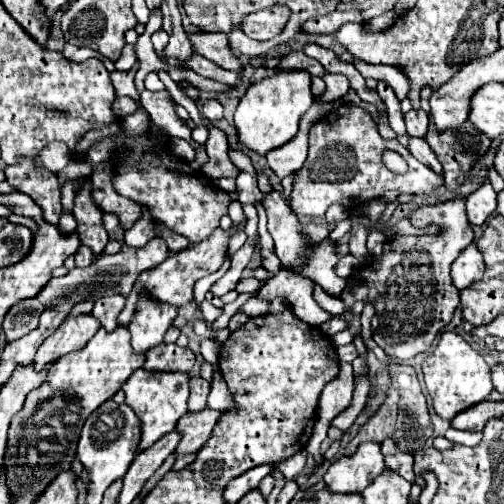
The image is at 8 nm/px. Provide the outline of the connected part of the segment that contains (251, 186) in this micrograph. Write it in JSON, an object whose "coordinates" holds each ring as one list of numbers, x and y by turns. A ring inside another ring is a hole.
{"coordinates":[[229,150,231,162,239,168,237,176,237,200,243,204,255,204,263,200,263,192,257,186,257,170,253,168,249,156,241,150]]}

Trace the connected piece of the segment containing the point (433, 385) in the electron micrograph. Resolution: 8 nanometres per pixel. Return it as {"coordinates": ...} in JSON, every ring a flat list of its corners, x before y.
{"coordinates":[[443,332,437,348,423,360,423,378,427,392,433,400,435,414,443,420,451,420,457,412,469,408,471,404,477,404,489,396,493,390,491,384,491,370,485,364,483,356,475,352,459,334,455,332]]}

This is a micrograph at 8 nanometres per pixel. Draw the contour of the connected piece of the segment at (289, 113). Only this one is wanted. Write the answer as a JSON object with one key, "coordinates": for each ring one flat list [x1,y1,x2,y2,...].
{"coordinates":[[279,70,269,78,253,82,243,94,235,112,239,142,265,156,269,150,283,146,297,134,299,120,313,102,315,96,311,94,311,74,307,70]]}

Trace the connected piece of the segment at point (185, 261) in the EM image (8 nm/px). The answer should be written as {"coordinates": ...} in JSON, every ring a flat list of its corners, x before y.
{"coordinates":[[241,222,241,224,233,224,231,230,221,230,217,228,207,240,199,242,199,244,189,244,185,250,177,252,175,256,169,256,165,258,157,268,149,268,147,272,141,272,139,274,139,280,135,282,135,288,131,290,131,294,127,296,127,304,123,308,123,312,119,314,119,324,127,324,135,312,135,302,137,302,137,296,141,294,141,290,145,288,151,296,155,296,155,300,159,302,167,302,167,304,173,304,173,306,183,306,187,302,193,300,193,284,207,276,207,274,213,274,217,272,223,262,225,262,225,254,227,254,227,244,231,240,231,236,241,230,247,222]]}

